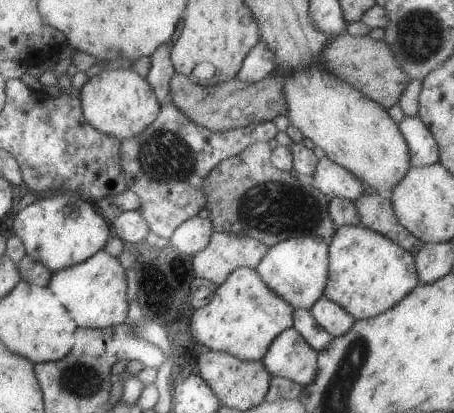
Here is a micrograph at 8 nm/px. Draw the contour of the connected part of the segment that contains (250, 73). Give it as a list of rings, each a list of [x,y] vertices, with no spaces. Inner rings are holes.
[[[259,40],[245,58],[241,70],[236,78],[247,83],[259,82],[265,76],[270,76],[277,71],[277,58],[267,48],[263,40]]]

